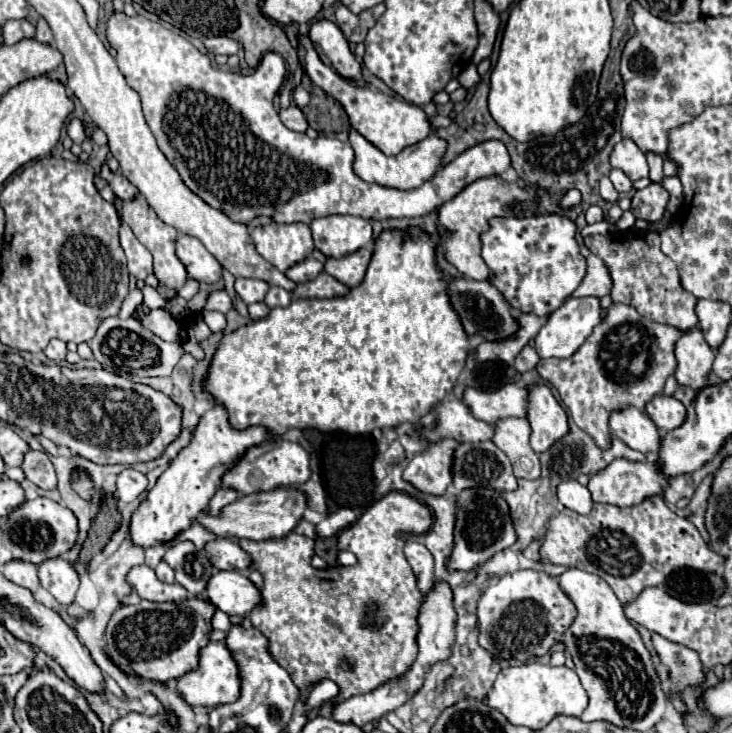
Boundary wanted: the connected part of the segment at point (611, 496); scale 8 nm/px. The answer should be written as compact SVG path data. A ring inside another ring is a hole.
M614 460L606 468L598 470L594 476L590 476L590 482L586 484L594 502L614 504L614 506L620 506L620 508L622 506L636 506L644 498L664 492L666 486L668 486L668 476L664 476L660 472L660 468L656 468L654 460L640 462L640 464L630 462L630 460Z

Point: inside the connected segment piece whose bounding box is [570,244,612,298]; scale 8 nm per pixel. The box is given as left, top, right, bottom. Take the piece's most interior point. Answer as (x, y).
(596, 282)

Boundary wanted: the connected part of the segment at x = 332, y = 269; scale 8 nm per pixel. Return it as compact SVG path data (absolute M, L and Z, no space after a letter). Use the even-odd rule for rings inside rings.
M360 248L354 254L348 254L344 258L328 258L324 264L324 270L334 276L336 280L340 280L342 284L346 284L348 288L354 288L356 284L360 284L364 280L366 268L370 262L370 250L368 248Z

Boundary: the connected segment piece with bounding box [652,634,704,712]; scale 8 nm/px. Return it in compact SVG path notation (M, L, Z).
M652 634L652 640L662 664L670 668L670 692L674 694L672 704L678 712L686 712L686 706L678 698L678 690L686 686L700 690L700 682L704 680L704 668L700 664L700 658L690 648L670 642L660 634Z

